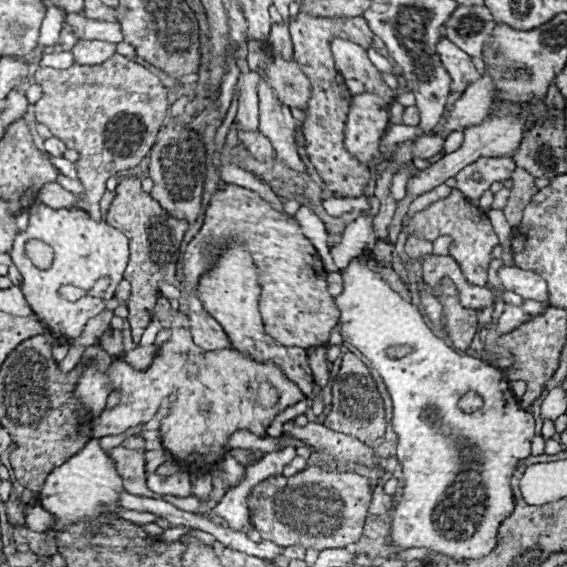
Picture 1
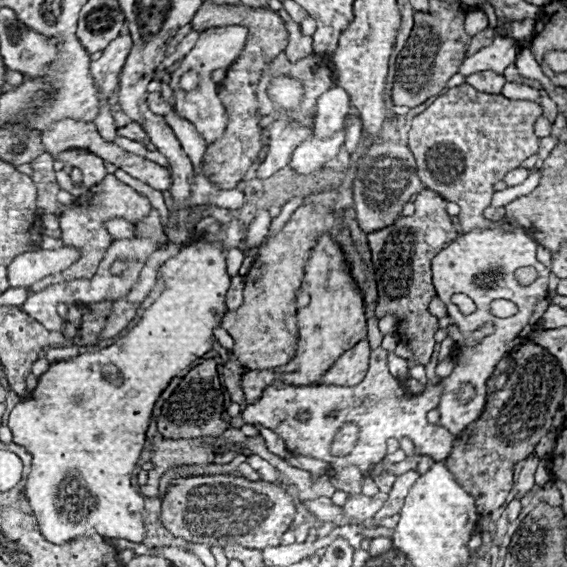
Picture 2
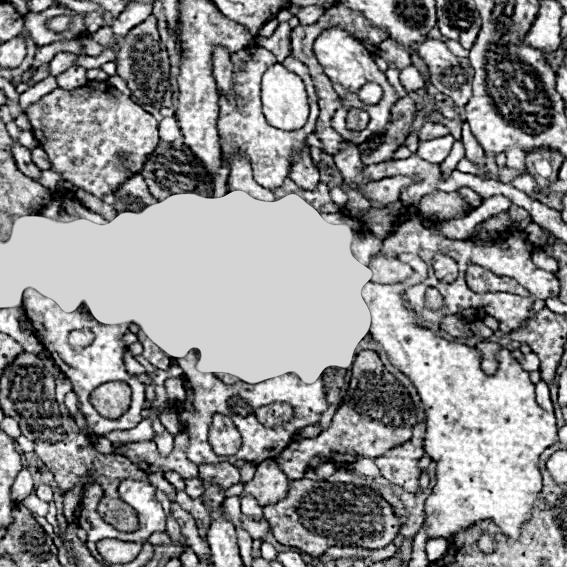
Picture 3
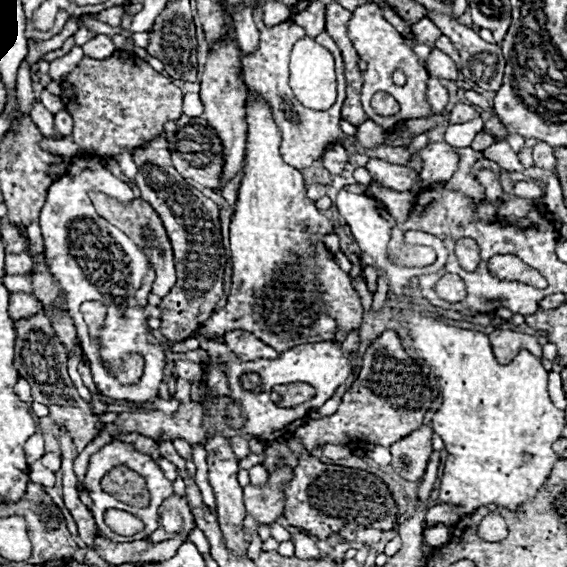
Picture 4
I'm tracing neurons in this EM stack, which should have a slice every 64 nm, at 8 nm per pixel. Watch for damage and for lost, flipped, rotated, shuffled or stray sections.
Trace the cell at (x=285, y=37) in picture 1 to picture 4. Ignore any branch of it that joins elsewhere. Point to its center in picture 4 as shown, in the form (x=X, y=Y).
(x=314, y=19)

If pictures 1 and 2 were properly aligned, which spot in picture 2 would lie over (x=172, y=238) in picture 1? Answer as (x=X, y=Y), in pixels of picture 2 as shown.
(x=384, y=258)

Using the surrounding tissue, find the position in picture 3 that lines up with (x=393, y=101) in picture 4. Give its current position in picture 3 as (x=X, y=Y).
(x=366, y=118)

